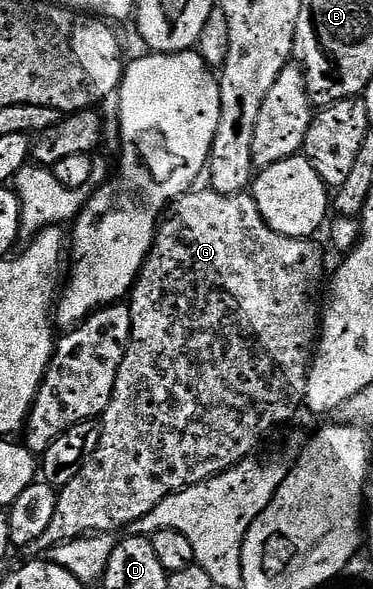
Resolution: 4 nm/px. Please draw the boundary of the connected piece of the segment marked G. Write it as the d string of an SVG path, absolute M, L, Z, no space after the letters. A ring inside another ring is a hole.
M195 188L190 191L189 194L183 194L181 198L177 198L176 201L169 207L168 213L163 217L159 227L158 235L154 237L154 247L150 249L150 255L146 258L146 264L143 266L141 273L138 274L138 279L134 282L134 288L128 295L128 305L131 310L131 338L129 344L127 344L126 355L123 358L123 362L119 366L119 374L115 380L114 395L111 396L111 402L107 408L100 415L100 421L102 424L102 439L100 444L96 448L96 452L92 456L92 460L88 460L88 464L84 464L84 468L80 468L80 472L76 476L72 476L72 480L68 480L68 484L61 487L58 492L58 500L54 516L50 526L46 528L46 531L36 538L34 541L27 542L23 545L22 552L25 552L26 558L30 560L37 559L49 551L54 546L58 546L61 543L71 542L74 539L87 537L95 533L117 533L118 530L128 526L135 525L138 519L146 516L148 512L157 506L164 497L169 494L176 493L178 490L184 490L192 485L198 485L202 481L206 481L209 478L215 477L220 473L228 469L232 469L242 459L249 459L254 449L262 442L262 437L265 436L269 430L274 430L277 426L282 426L289 420L290 414L297 411L297 398L301 397L303 378L305 377L306 358L309 357L310 342L315 339L319 339L320 335L320 319L323 315L323 302L324 302L324 280L322 284L322 273L326 270L326 262L322 259L320 251L314 247L313 241L305 238L289 238L284 236L280 232L276 232L272 227L264 220L264 216L260 216L260 208L256 204L256 200L246 192L239 195L237 194L221 194L215 190L209 188Z

